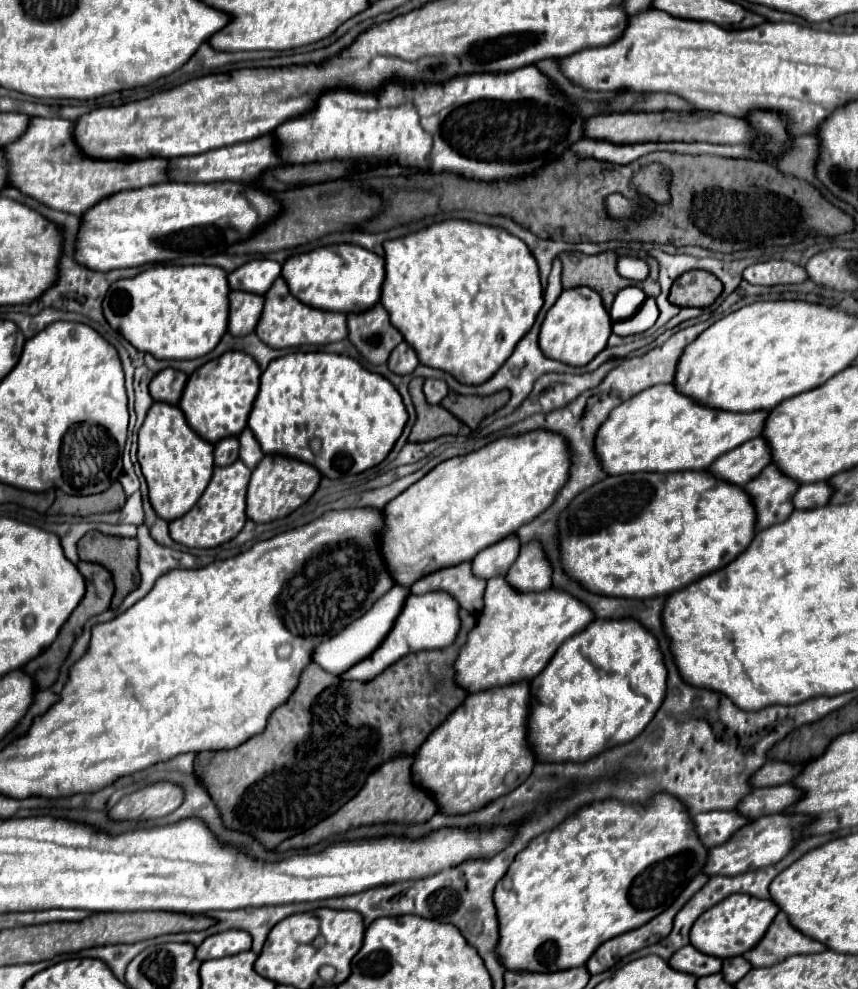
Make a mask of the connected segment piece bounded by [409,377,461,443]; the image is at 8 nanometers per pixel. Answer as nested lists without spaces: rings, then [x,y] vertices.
[[[417,377],[409,383],[409,393],[413,397],[413,405],[417,413],[417,421],[411,429],[409,441],[423,443],[423,441],[437,439],[441,435],[457,435],[461,429],[461,421],[455,419],[451,413],[447,413],[447,409],[443,409],[441,405],[427,403],[423,395],[423,381],[425,379]]]

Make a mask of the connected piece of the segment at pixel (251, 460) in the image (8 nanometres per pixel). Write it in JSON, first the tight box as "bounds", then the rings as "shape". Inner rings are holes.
{"bounds":[237,429,263,469],"shape":[[[245,429],[237,439],[239,439],[239,445],[241,445],[241,449],[239,449],[239,459],[241,459],[249,469],[255,469],[257,463],[263,459],[263,451],[261,451],[257,439],[253,437],[253,433],[251,433],[249,429]]]}

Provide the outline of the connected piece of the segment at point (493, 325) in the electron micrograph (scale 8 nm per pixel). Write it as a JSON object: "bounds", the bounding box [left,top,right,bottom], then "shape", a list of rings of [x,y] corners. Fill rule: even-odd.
{"bounds":[381,219,543,385],"shape":[[[451,219],[401,239],[385,241],[383,247],[385,283],[381,303],[391,323],[415,349],[423,365],[441,369],[463,385],[481,385],[489,381],[531,329],[543,307],[543,287],[535,257],[521,239],[515,239],[515,235],[505,229]]]}

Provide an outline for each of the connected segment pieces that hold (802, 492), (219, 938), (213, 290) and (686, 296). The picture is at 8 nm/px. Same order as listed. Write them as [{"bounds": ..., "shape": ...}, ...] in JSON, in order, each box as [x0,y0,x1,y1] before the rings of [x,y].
[{"bounds":[793,483,831,509],"shape":[[[809,483],[799,485],[797,493],[793,495],[793,507],[795,509],[817,509],[829,503],[831,487],[827,483]]]},{"bounds":[197,929,251,961],"shape":[[[229,929],[229,931],[221,931],[221,933],[207,937],[197,947],[197,959],[209,961],[209,959],[217,959],[217,957],[235,955],[235,953],[241,953],[247,949],[251,949],[251,935],[247,935],[247,931],[243,931],[243,929]]]},{"bounds":[103,265,229,359],"shape":[[[155,265],[143,273],[115,281],[103,301],[103,313],[107,323],[119,331],[137,351],[151,353],[157,359],[197,359],[217,347],[227,331],[229,317],[229,283],[227,271],[211,265]]]},{"bounds":[669,271,723,307],"shape":[[[687,271],[675,279],[669,301],[677,307],[709,307],[723,291],[721,281],[707,271]]]}]

